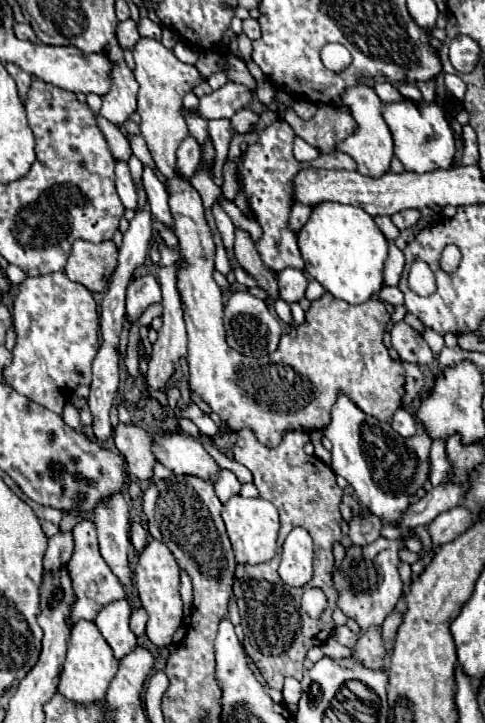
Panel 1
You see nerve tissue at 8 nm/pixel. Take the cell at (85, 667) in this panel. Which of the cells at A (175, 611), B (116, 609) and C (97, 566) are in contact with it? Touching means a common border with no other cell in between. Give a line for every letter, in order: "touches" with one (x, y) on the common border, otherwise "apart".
A: apart
B: touches (106, 641)
C: touches (84, 619)

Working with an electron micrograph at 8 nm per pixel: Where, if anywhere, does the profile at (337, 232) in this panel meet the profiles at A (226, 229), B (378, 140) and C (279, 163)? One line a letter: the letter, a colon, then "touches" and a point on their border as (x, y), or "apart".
A: apart
B: apart
C: touches (299, 252)

